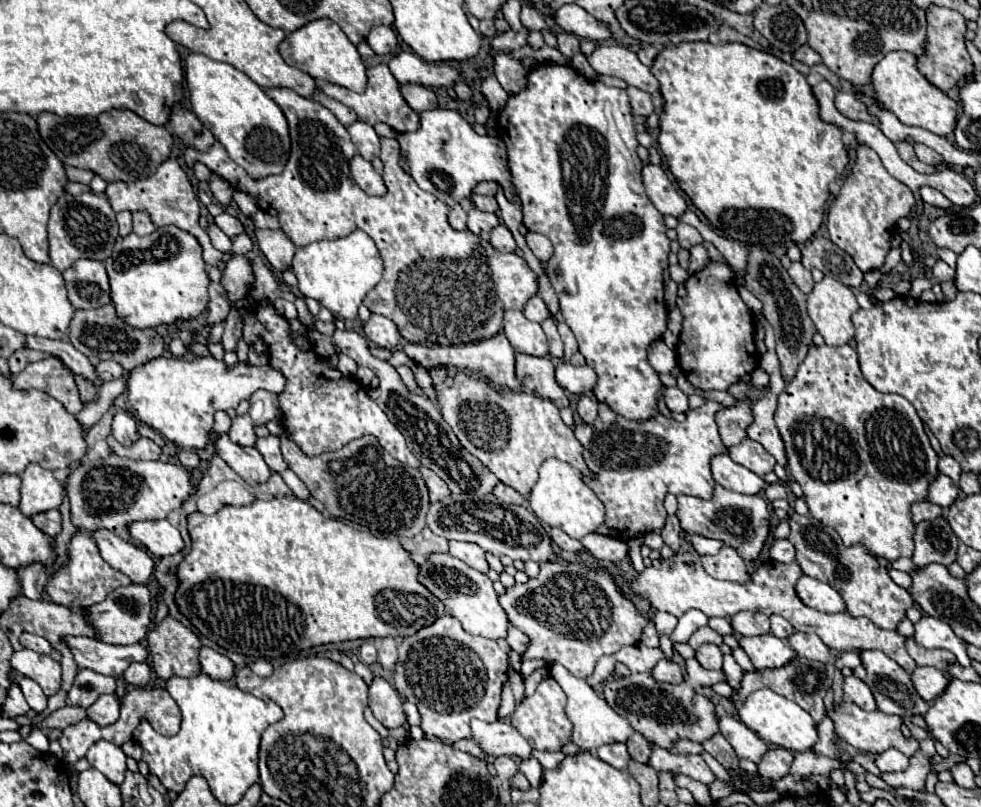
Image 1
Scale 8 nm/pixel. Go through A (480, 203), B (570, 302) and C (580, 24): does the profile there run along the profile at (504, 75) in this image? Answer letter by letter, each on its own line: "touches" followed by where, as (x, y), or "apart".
A: apart
B: touches (526, 84)
C: apart

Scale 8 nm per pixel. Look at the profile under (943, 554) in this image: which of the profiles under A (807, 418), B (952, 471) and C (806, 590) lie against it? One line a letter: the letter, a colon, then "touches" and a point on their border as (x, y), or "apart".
A: touches (913, 540)
B: apart
C: apart

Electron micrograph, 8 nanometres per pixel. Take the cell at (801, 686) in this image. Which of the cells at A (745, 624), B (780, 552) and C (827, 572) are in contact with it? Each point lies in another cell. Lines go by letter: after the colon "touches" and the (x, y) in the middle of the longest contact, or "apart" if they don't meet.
A: apart
B: apart
C: apart

